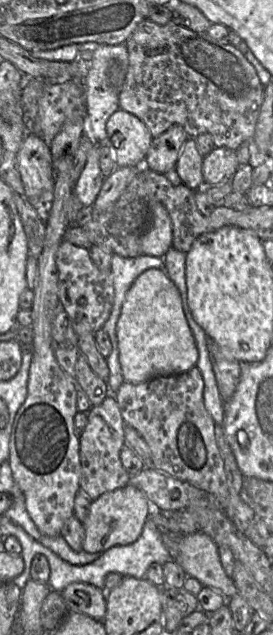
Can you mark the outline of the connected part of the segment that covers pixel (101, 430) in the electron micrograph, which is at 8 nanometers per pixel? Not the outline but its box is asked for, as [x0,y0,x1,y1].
[79,395,131,501]

